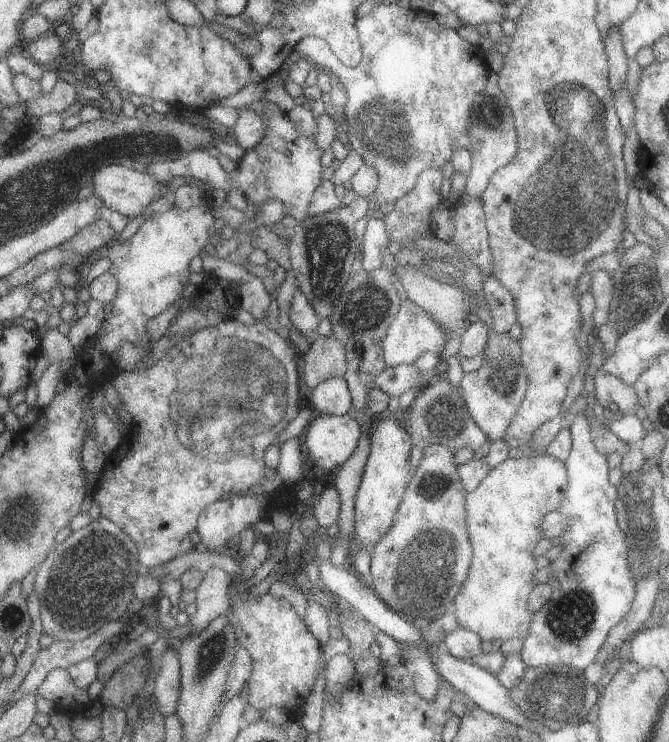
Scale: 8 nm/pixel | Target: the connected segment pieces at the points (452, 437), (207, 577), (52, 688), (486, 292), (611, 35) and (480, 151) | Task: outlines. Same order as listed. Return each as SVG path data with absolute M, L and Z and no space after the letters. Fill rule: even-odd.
M435 378L435 382L431 382L431 386L425 386L423 390L419 390L407 410L407 416L401 418L401 422L407 430L411 446L417 446L419 450L429 448L431 444L439 444L451 452L455 452L459 448L469 448L471 452L477 452L487 442L487 436L471 420L471 416L465 408L465 402L461 398L459 386L449 384L449 380Z
M209 568L207 574L203 574L203 580L199 588L195 588L193 604L195 612L189 616L191 628L187 636L199 634L211 620L217 616L225 616L229 610L229 600L227 600L227 586L233 578L229 578L223 570L219 568Z
M65 668L51 670L43 682L37 686L37 694L45 700L53 702L55 714L63 714L69 718L83 716L85 704L89 702L89 694L83 688L77 688Z
M493 276L483 280L483 298L493 320L495 334L507 334L515 326L515 300L509 288L503 288Z
M611 26L603 38L603 48L605 48L605 58L607 58L607 70L609 70L609 88L611 94L627 82L627 58L623 54L623 44L619 36L619 28Z
M481 92L479 96L475 96L475 100L471 102L471 116L467 120L469 120L467 122L469 172L465 174L465 196L481 198L481 192L485 192L491 176L513 160L517 152L517 132L513 126L511 110L507 108L505 98L501 94L491 96Z

